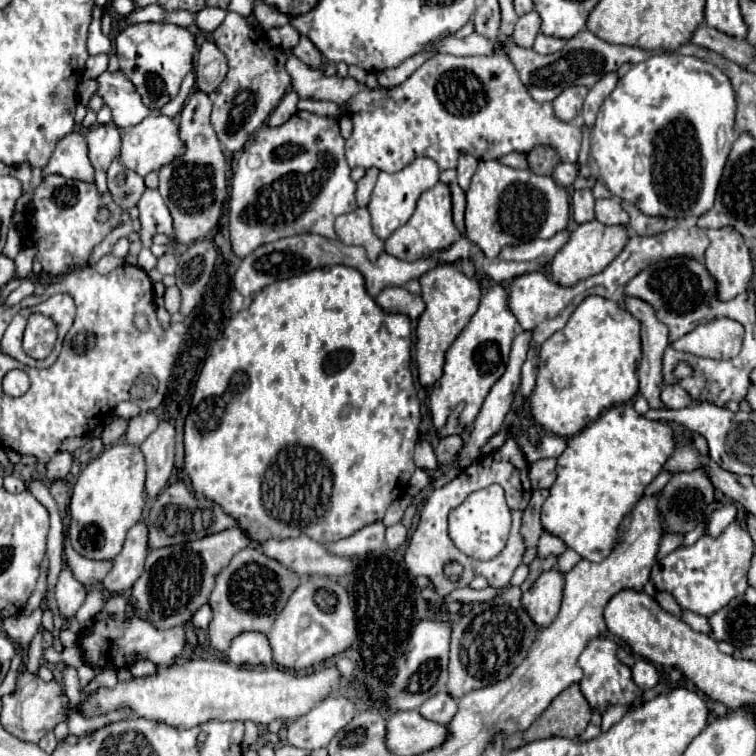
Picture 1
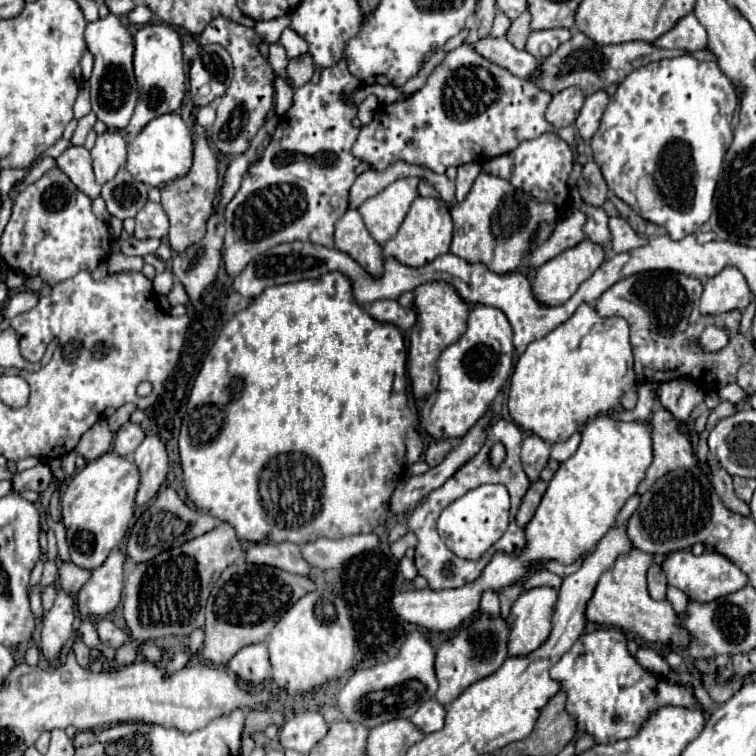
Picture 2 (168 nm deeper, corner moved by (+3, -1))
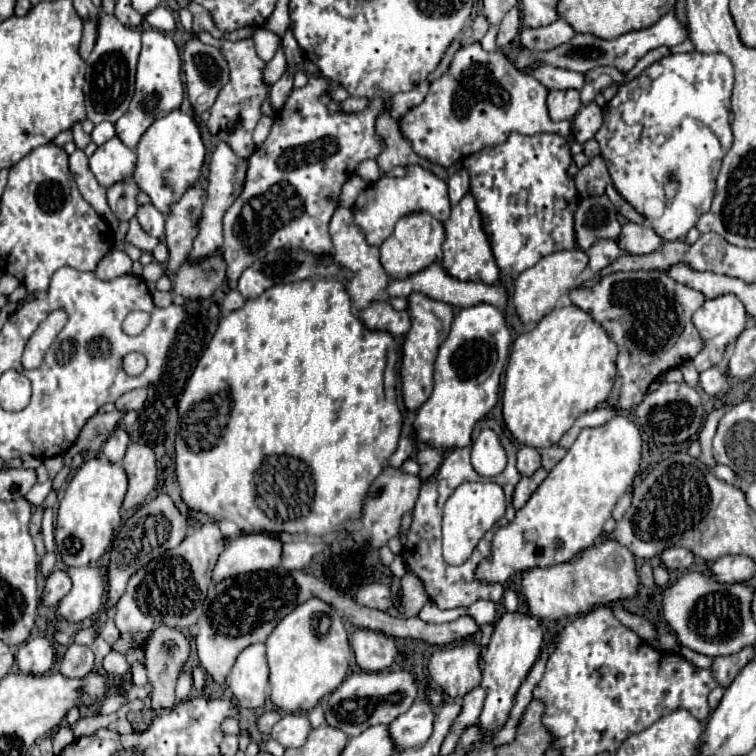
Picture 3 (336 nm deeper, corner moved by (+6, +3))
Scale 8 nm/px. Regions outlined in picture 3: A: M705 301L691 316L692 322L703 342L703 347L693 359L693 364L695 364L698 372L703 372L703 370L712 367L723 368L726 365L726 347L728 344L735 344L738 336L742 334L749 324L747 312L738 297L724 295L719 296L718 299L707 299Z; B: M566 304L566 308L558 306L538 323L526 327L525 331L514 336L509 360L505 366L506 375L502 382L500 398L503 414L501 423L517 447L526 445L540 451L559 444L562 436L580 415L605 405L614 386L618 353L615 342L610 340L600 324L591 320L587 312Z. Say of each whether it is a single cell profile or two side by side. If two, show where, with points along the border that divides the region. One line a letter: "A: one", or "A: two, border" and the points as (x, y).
A: one
B: one

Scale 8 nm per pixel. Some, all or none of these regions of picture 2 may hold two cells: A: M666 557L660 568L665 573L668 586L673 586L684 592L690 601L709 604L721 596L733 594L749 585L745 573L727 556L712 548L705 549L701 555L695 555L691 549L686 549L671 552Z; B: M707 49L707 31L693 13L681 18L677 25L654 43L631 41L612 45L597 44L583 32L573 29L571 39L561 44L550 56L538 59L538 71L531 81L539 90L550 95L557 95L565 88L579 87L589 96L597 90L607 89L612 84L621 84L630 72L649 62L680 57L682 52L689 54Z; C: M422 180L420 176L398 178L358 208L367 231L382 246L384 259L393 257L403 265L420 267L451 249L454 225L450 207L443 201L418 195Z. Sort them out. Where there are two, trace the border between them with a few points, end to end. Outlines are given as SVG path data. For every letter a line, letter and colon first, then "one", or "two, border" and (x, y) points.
A: one
B: two, border (654, 43), (659, 47), (671, 50), (678, 49), (681, 52)
C: two, border (417, 194), (410, 203), (397, 231), (382, 247)

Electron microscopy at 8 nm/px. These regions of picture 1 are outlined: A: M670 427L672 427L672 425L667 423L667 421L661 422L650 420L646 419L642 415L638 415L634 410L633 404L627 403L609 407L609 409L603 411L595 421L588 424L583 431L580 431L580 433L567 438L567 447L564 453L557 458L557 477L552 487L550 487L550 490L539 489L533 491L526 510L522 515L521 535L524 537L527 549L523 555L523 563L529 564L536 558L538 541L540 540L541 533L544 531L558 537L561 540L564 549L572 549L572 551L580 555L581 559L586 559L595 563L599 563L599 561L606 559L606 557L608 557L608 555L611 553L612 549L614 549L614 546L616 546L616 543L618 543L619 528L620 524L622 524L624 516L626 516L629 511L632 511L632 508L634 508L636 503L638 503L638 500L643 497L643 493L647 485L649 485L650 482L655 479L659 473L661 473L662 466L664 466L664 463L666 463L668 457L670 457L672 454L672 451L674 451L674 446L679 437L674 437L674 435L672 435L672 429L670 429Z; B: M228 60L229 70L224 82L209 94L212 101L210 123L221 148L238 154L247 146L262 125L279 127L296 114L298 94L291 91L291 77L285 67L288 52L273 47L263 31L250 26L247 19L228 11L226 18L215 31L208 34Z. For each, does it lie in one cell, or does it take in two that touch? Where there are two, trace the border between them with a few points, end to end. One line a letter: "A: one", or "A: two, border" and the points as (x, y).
A: two, border (549, 490), (543, 500), (540, 511), (541, 526), (544, 530)
B: two, border (290, 89), (268, 115), (267, 123)

